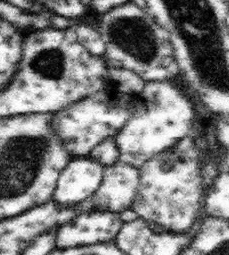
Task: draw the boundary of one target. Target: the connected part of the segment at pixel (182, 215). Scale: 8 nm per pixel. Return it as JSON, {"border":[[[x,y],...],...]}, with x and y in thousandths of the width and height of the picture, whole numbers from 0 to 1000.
{"border":[[[821,537],[642,627],[611,659],[616,729],[568,820],[664,890],[729,914],[821,914],[882,867],[891,745],[882,698],[869,694],[878,616],[878,592],[852,584],[843,537]]]}

